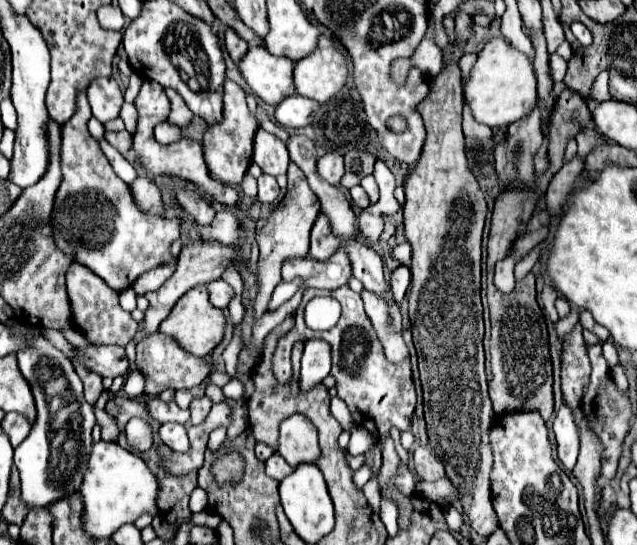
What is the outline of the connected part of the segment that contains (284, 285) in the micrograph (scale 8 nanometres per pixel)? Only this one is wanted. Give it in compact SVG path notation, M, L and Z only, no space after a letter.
M293 280L293 282L281 282L277 288L275 288L275 292L273 292L273 296L271 296L271 304L269 304L269 308L267 308L267 312L275 312L283 302L287 302L295 292L297 292L297 288L301 286L301 280Z

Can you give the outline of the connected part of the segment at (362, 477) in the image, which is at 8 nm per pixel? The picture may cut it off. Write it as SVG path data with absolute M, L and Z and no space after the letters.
M367 464L362 465L358 470L354 472L353 480L355 485L362 489L363 486L371 479L372 470Z

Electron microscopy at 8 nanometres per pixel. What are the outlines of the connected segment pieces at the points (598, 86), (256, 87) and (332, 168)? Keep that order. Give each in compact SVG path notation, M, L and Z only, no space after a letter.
M601 72L599 78L595 80L595 86L593 86L593 92L591 92L595 102L603 102L603 100L609 98L609 94L607 94L607 78L609 78L609 74Z
M251 46L239 62L239 70L253 94L273 106L295 94L295 84L291 82L293 66L293 60L287 60L285 56L271 56L265 46Z
M327 152L325 156L319 158L317 162L317 170L319 174L333 186L339 184L343 172L345 172L345 166L343 166L343 156L339 152Z

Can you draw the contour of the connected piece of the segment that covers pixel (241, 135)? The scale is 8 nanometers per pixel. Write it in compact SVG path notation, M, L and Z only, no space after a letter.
M225 80L225 110L223 110L223 122L217 126L207 128L205 136L203 136L203 154L205 154L205 162L209 172L231 186L239 186L247 174L247 168L251 164L251 156L253 156L253 138L255 132L259 128L255 116L249 112L247 102L245 102L245 92L239 84Z

